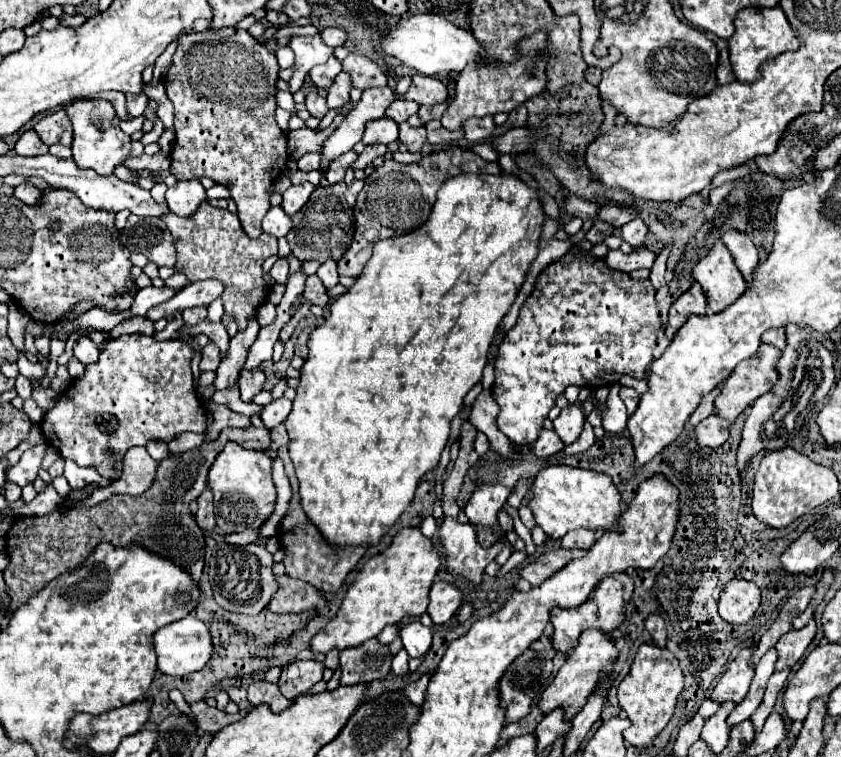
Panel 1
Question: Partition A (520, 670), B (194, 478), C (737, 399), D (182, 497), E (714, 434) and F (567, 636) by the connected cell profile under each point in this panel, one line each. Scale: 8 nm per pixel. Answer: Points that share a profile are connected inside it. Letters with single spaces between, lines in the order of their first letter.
A
B D
C
E
F

